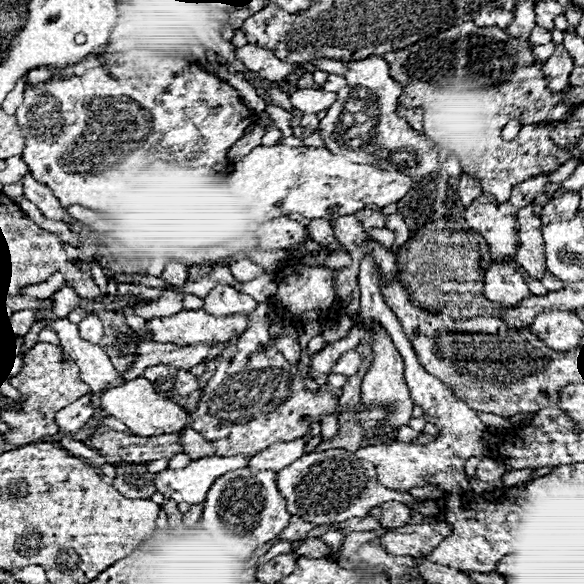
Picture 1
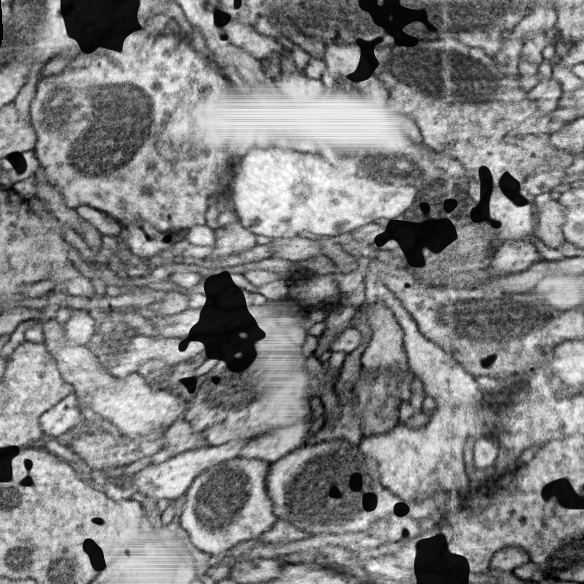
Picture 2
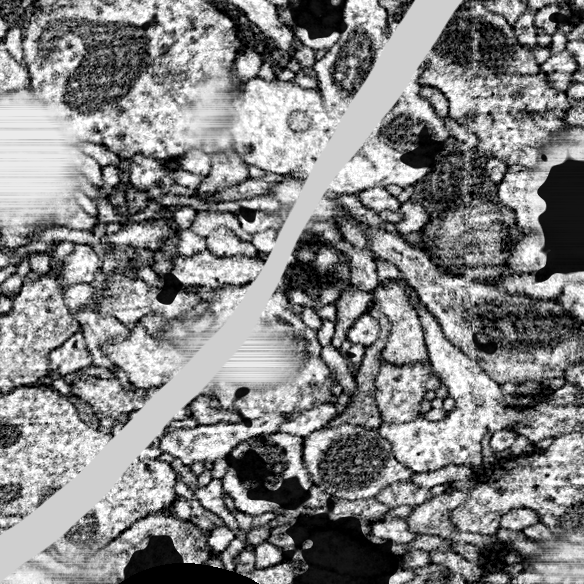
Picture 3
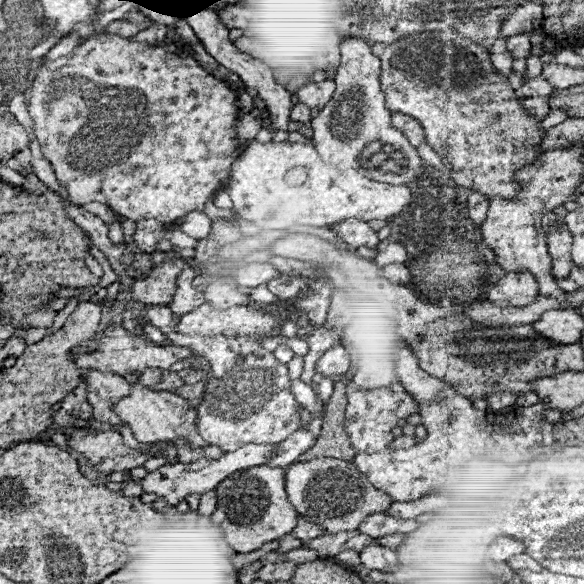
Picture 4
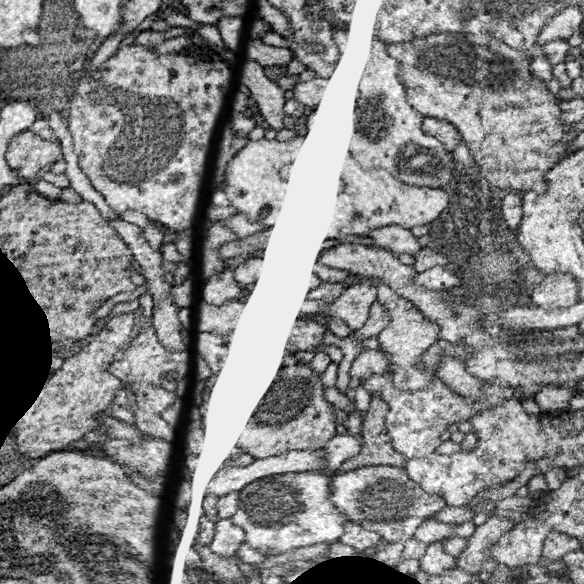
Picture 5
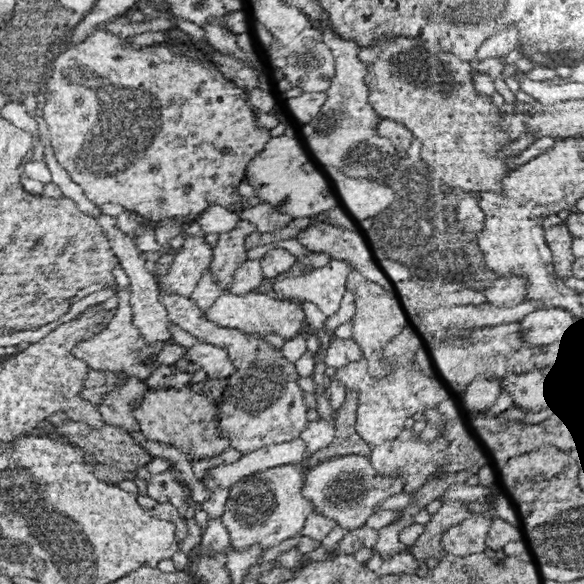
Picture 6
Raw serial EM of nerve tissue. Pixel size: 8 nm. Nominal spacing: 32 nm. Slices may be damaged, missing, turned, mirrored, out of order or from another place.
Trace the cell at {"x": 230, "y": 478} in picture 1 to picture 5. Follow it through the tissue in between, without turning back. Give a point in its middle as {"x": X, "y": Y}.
{"x": 283, "y": 511}

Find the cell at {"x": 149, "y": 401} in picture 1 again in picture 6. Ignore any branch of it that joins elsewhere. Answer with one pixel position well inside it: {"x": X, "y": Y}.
{"x": 177, "y": 416}

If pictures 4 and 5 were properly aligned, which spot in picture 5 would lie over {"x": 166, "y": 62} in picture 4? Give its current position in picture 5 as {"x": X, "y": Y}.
{"x": 196, "y": 68}

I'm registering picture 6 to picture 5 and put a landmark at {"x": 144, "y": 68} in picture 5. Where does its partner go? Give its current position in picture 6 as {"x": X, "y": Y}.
{"x": 122, "y": 56}

